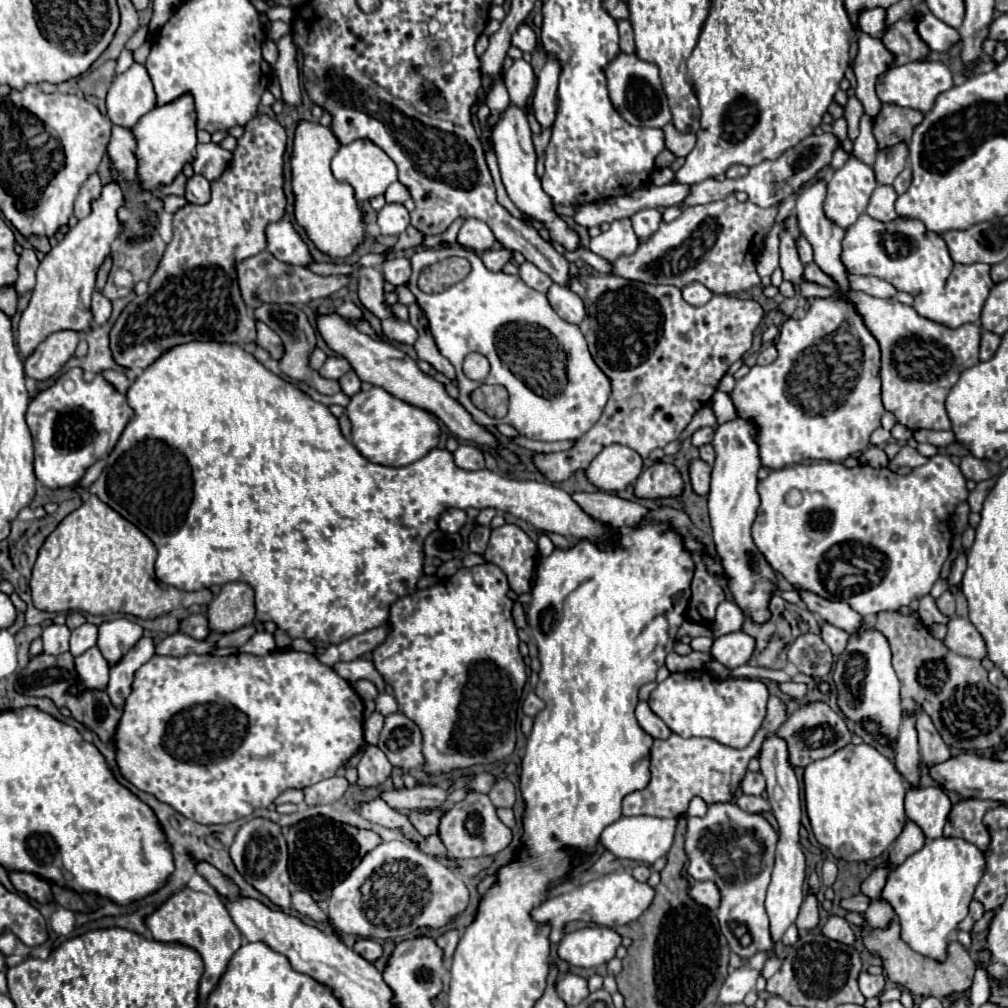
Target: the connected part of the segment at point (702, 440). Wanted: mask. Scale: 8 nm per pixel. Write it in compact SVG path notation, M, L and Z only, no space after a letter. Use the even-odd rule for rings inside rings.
M700 428L692 434L692 446L700 448L704 444L710 444L712 438L714 438L714 428Z

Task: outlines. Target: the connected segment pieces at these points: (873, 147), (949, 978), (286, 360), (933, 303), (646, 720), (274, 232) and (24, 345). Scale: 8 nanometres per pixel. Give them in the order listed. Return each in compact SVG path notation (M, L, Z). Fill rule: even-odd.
M868 114L862 116L860 120L860 134L854 142L854 150L852 150L852 156L856 156L858 160L862 160L864 164L874 164L876 160L876 154L878 154L878 142L872 134L872 118Z
M848 912L846 920L850 924L856 924L862 928L862 940L866 944L866 948L878 956L882 960L882 966L886 970L886 976L898 984L908 988L912 994L918 996L950 996L950 994L958 994L958 992L966 992L972 986L972 976L974 976L974 958L964 950L964 946L960 942L950 942L948 944L948 956L946 960L932 960L926 956L926 970L924 970L924 956L914 952L906 942L900 940L900 928L898 928L898 920L892 920L888 924L888 928L870 928L866 924L864 914L858 912Z
M262 304L260 308L254 310L254 316L256 316L256 320L262 320L264 324L268 324L282 338L284 354L278 360L278 366L280 366L280 372L284 376L292 378L294 382L300 382L304 388L314 388L320 394L336 394L336 392L340 392L340 386L338 386L336 380L322 378L318 374L318 370L310 368L310 364L308 364L310 354L314 352L314 346L316 346L316 338L314 338L314 328L310 326L306 314L298 306L292 306L292 304Z
M954 264L952 274L944 286L944 292L940 294L918 294L914 298L914 308L920 316L926 316L930 320L938 320L940 324L946 324L950 328L958 328L966 322L978 322L982 306L986 302L986 296L994 282L990 280L990 266L988 264Z
M640 702L636 706L636 718L638 718L638 724L652 736L652 738L666 738L670 736L670 728L650 710L648 702Z
M286 218L266 226L266 242L266 250L286 264L306 266L312 260L308 246L302 242L298 232Z
M118 182L104 186L102 196L92 204L92 214L78 220L74 228L68 230L62 242L58 242L38 268L38 282L32 290L32 300L22 312L18 322L18 350L24 358L32 356L38 344L58 330L82 332L92 320L90 296L96 284L96 270L110 254L112 240L120 234L122 226L118 222L116 210L122 206L122 190Z

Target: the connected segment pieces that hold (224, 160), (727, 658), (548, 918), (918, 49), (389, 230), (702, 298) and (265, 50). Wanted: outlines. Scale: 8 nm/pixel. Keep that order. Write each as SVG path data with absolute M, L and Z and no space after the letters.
M210 142L196 146L196 158L192 160L192 166L196 174L202 174L212 182L226 170L228 162L230 162L230 152Z
M734 632L734 634L724 634L714 640L712 646L712 658L722 662L728 668L738 668L742 664L748 664L752 652L754 652L754 638L748 636L746 632Z
M610 872L606 876L600 876L596 880L590 880L586 884L576 886L570 892L564 894L554 894L550 900L546 900L542 906L538 906L532 916L536 922L550 922L552 932L550 932L550 942L558 944L564 936L564 926L574 920L582 922L592 922L598 926L608 926L616 928L622 924L628 924L636 920L652 902L654 890L648 884L642 884L634 880L628 872Z
M900 20L892 24L882 42L894 54L894 66L924 60L928 54L926 44L922 44L920 36L916 34L916 20Z
M386 204L378 212L378 226L386 236L398 236L410 224L410 212L404 204Z
M690 284L690 288L682 288L682 296L692 306L704 306L714 294L704 284Z
M266 40L266 42L264 42L264 46L262 46L262 56L264 56L264 60L266 60L268 64L274 64L274 62L278 60L278 48L276 48L276 44L274 44L272 40Z

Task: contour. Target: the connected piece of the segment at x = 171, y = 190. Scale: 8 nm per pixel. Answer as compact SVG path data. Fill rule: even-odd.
M178 174L176 178L174 178L174 182L172 184L162 184L160 188L160 192L162 194L184 194L184 184L186 184L186 176L184 174Z

